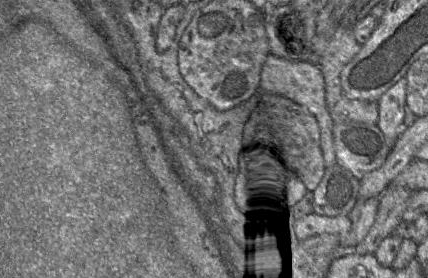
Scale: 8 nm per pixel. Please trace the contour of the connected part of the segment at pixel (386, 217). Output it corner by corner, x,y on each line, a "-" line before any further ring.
391,184
380,196
375,220
364,239
355,246
359,255
373,254
380,243
394,233
403,221
407,202
412,191
403,186

